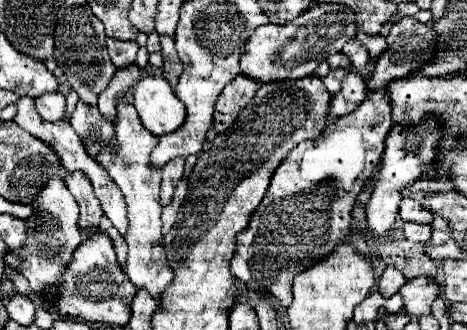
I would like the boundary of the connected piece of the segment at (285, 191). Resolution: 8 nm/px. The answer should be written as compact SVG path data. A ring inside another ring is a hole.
M403 16L387 36L387 50L379 56L373 76L369 80L369 96L365 102L351 114L341 116L335 122L329 122L325 132L317 136L315 140L303 140L289 152L289 156L279 164L275 170L269 190L257 210L249 218L249 226L237 234L237 246L235 256L231 260L231 274L247 284L253 290L269 292L275 300L279 300L283 306L291 304L291 282L297 274L301 274L311 264L321 262L325 256L329 256L339 244L343 244L349 236L351 226L351 208L357 202L359 190L363 188L365 180L373 176L375 162L379 162L385 138L391 130L391 106L389 98L385 94L385 86L393 78L403 78L417 70L425 60L429 60L429 52L433 50L433 30L413 16ZM327 170L337 170L337 180L327 178Z

